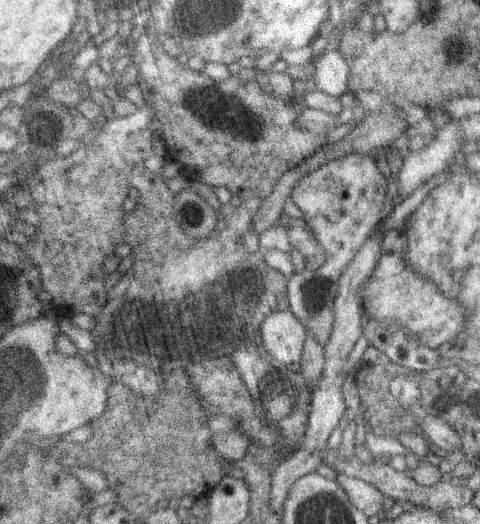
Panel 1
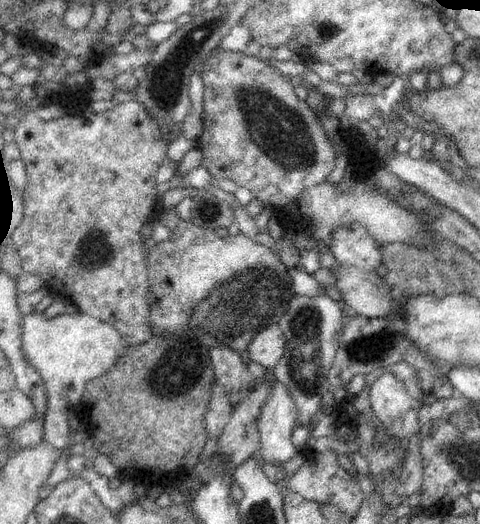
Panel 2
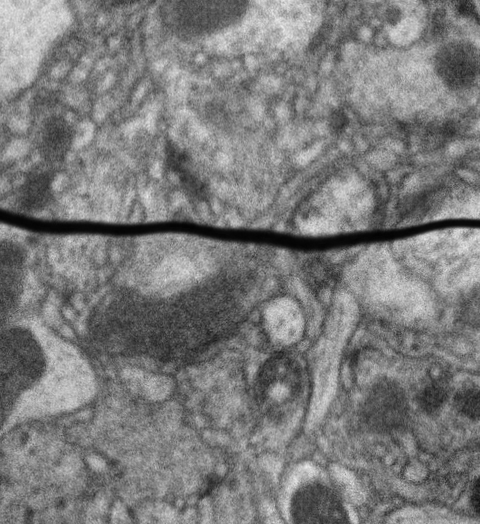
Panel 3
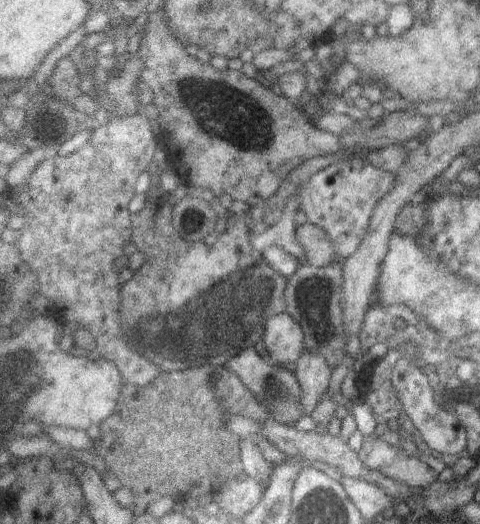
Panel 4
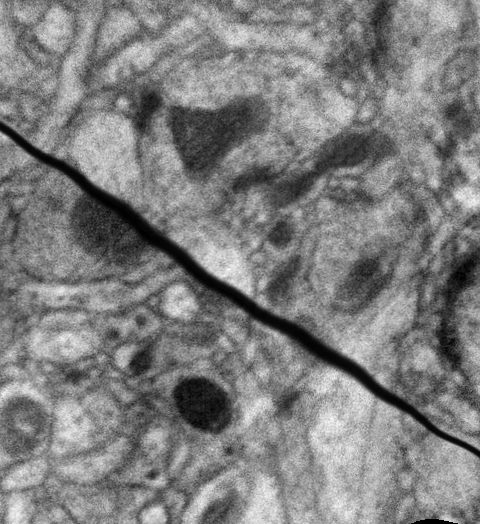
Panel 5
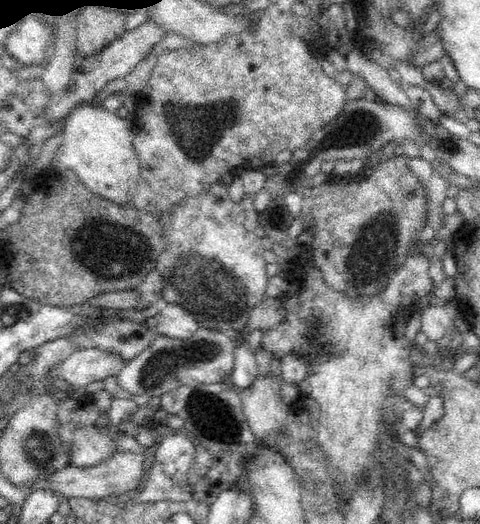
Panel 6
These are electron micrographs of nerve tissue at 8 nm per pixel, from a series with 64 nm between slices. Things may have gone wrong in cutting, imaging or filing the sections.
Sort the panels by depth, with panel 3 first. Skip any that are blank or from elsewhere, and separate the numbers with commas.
3, 1, 4, 2, 6, 5

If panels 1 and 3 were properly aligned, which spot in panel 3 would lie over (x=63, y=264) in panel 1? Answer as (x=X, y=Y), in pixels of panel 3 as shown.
(x=68, y=247)

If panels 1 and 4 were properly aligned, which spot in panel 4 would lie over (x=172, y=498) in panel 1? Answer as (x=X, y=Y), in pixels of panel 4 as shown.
(x=175, y=498)

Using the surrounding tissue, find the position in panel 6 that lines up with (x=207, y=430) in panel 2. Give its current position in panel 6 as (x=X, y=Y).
(x=72, y=297)

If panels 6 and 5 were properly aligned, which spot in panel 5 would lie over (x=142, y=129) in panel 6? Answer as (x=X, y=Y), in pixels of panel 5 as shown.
(x=148, y=133)

